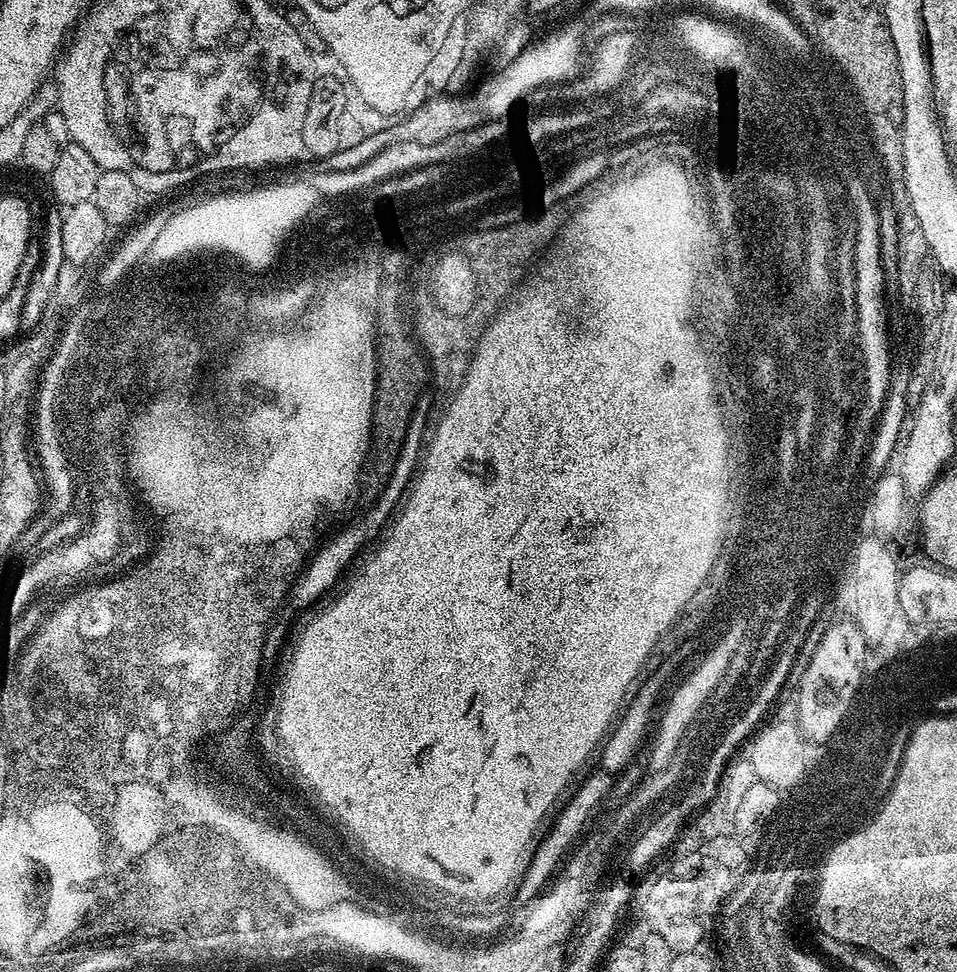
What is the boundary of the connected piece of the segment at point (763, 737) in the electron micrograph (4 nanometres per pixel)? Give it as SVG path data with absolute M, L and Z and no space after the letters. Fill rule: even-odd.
M793 721L776 722L770 726L759 727L752 737L744 742L733 755L732 761L725 765L720 781L724 783L724 790L730 790L732 786L748 786L752 790L757 784L766 783L776 792L781 792L784 788L800 788L796 786L800 780L802 768L811 761L815 754L813 745L804 741ZM802 747L802 758L800 750ZM732 778L738 778L738 782L730 782Z

